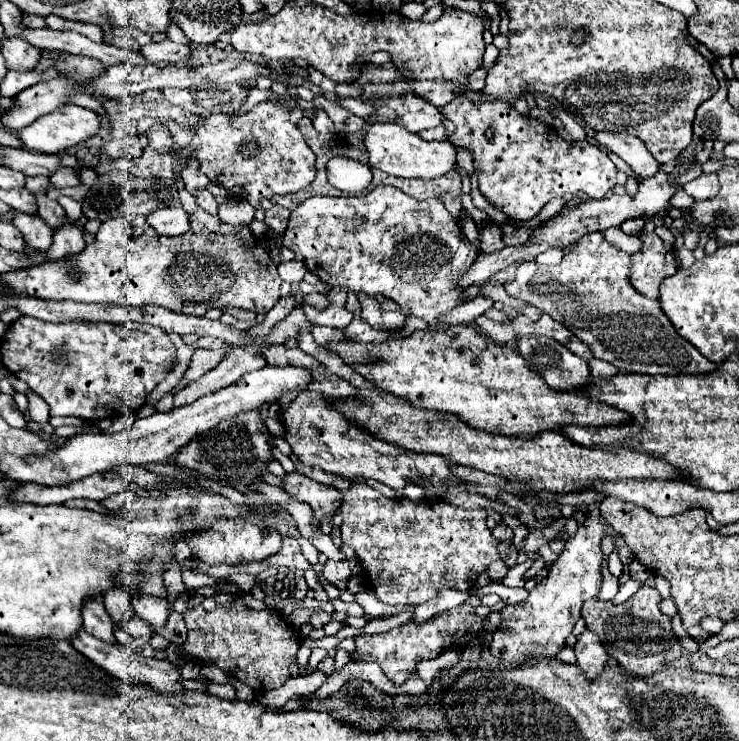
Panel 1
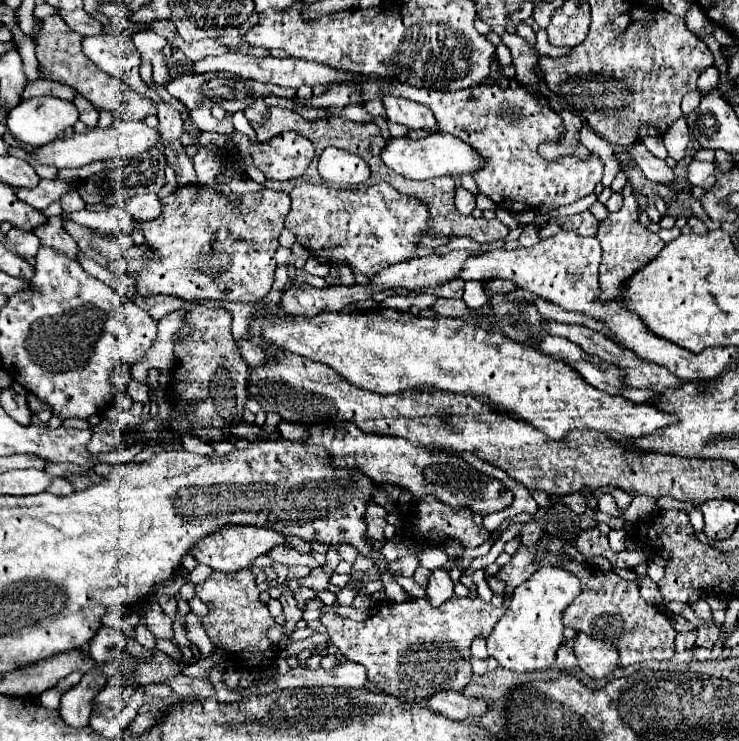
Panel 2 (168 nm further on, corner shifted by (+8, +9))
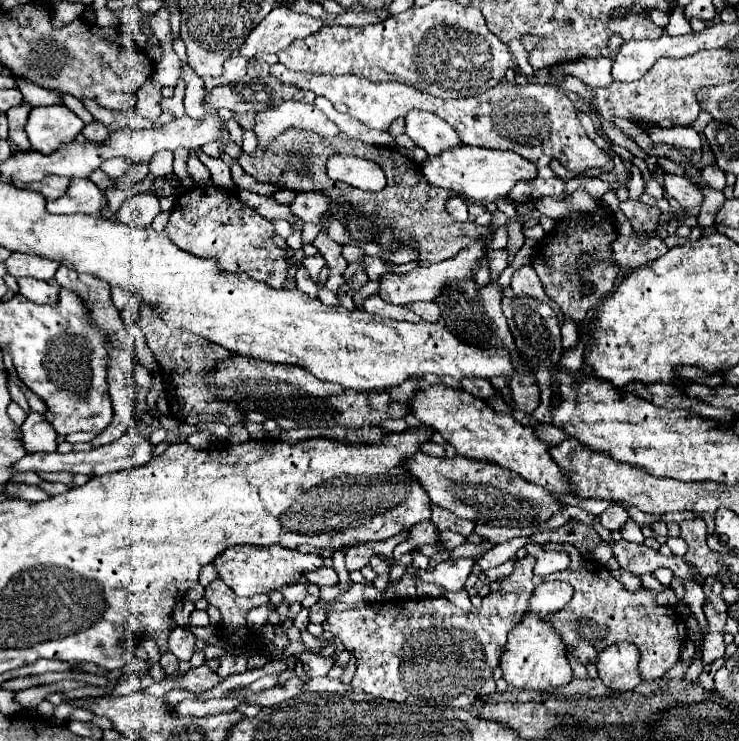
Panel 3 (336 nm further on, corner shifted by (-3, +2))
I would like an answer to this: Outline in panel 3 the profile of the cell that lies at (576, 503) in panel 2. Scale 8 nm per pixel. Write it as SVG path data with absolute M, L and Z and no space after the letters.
M608 507L600 515L600 521L608 531L620 531L622 525L626 523L626 519L628 519L628 513L622 507Z

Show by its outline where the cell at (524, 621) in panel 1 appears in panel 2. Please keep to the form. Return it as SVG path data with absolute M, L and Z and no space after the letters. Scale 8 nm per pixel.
M543 566L529 580L519 584L511 594L511 604L507 612L499 618L493 632L487 636L489 656L497 658L499 666L515 672L545 670L555 662L555 652L563 640L563 610L581 594L581 580L561 566Z

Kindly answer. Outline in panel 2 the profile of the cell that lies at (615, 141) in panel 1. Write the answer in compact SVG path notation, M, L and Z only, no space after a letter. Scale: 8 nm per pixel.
M641 142L627 146L627 154L631 156L631 160L643 170L643 174L651 180L651 182L659 182L659 184L669 184L675 174L671 168L667 168L665 160L655 158Z

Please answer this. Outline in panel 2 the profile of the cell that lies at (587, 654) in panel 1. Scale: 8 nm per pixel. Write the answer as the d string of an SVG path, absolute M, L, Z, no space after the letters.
M577 634L573 652L579 668L591 678L603 678L617 668L617 650L609 642L595 640L589 634Z

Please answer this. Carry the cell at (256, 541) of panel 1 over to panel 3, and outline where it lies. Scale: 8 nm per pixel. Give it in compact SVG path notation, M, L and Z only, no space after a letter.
M234 545L226 549L214 559L214 567L222 581L240 597L252 597L260 593L280 591L288 583L296 583L308 571L322 567L322 555L318 553L300 553L296 549L286 549L280 545L272 547L250 547L250 545Z

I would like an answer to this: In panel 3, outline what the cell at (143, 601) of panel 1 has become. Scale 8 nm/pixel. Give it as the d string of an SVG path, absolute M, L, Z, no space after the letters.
M176 627L172 633L170 633L170 639L168 639L168 645L170 645L170 651L180 659L180 661L190 661L194 651L196 651L196 637L190 629L182 629L182 627Z

